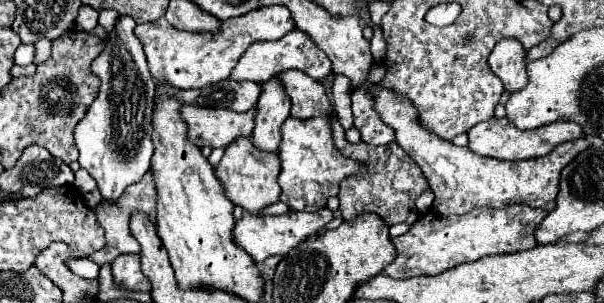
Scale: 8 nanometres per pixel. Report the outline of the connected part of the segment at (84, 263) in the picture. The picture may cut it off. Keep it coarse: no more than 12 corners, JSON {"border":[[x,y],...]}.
{"border":[[88,258],[70,260],[68,268],[96,280],[100,266]]}

